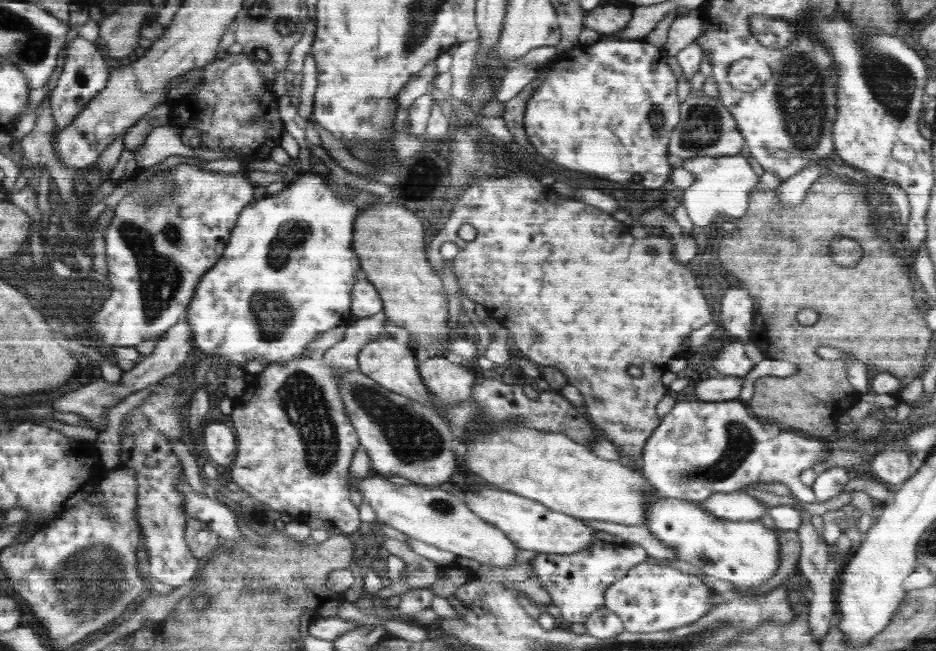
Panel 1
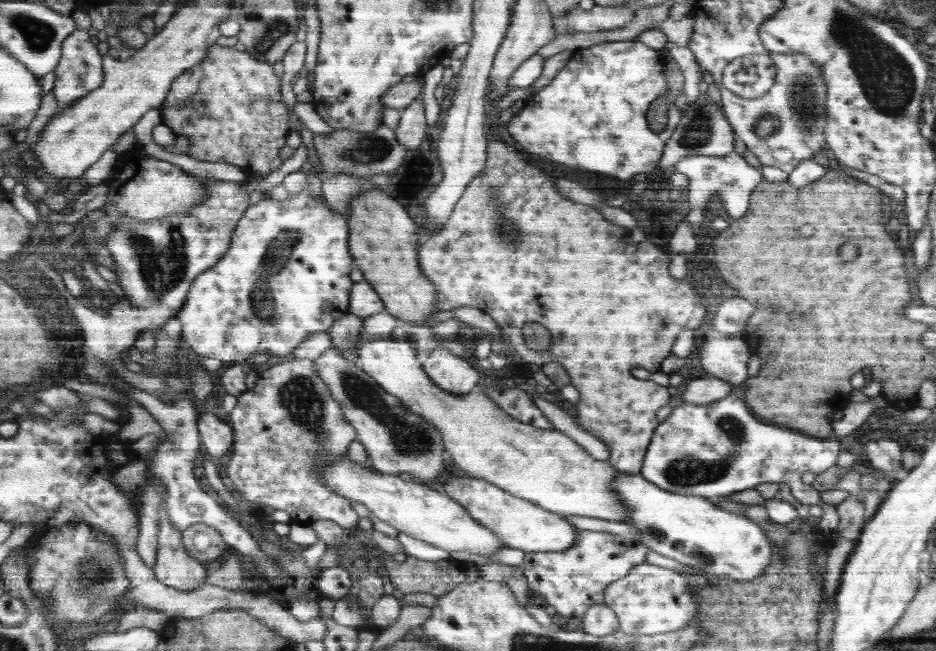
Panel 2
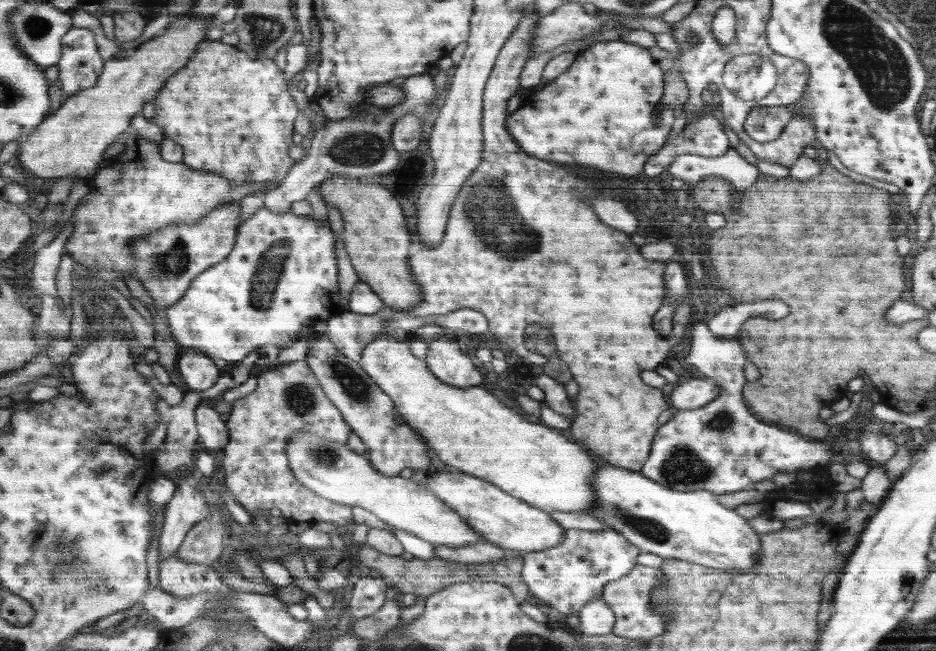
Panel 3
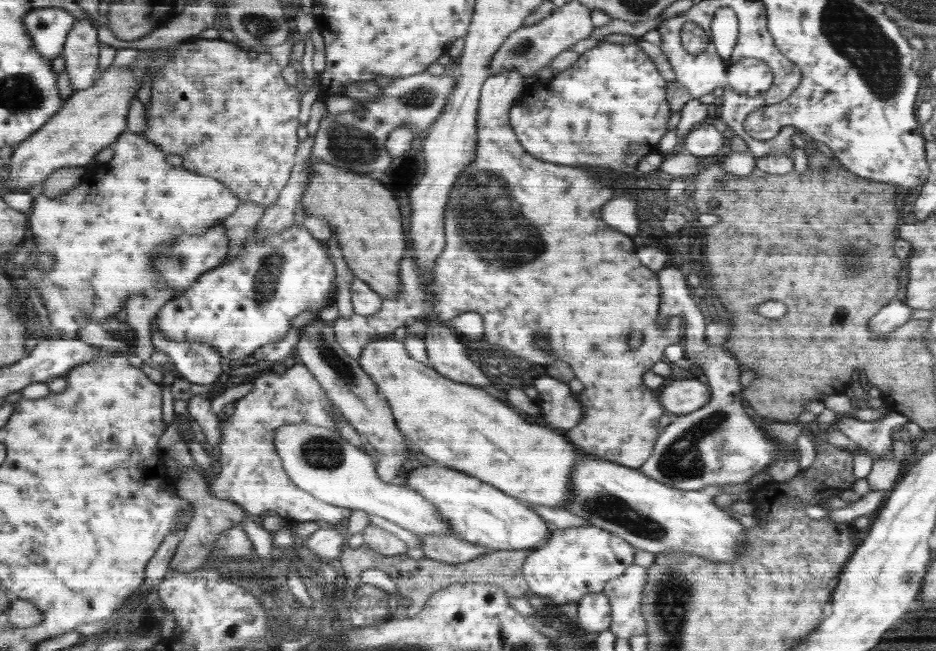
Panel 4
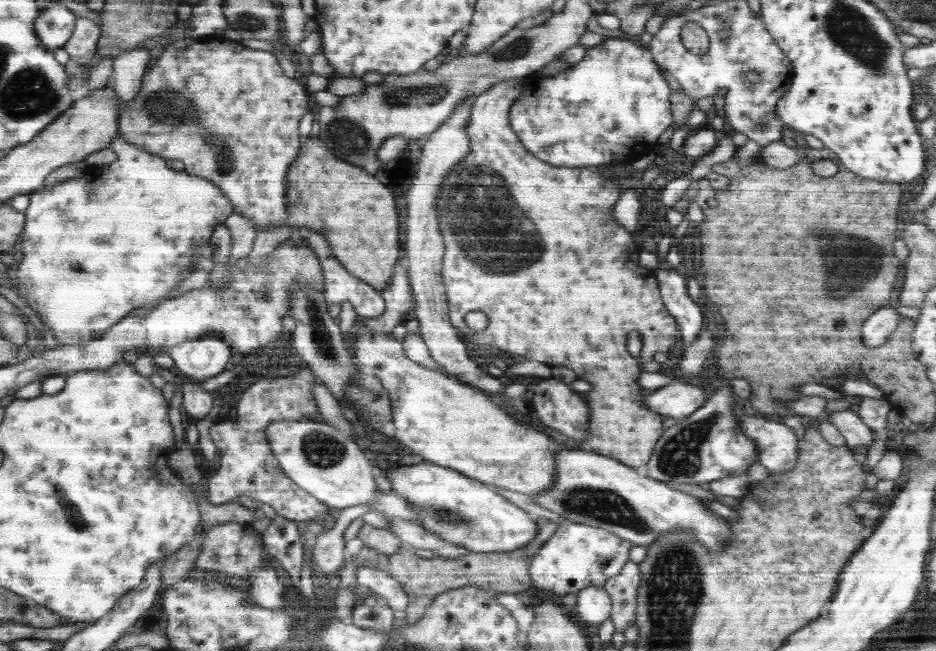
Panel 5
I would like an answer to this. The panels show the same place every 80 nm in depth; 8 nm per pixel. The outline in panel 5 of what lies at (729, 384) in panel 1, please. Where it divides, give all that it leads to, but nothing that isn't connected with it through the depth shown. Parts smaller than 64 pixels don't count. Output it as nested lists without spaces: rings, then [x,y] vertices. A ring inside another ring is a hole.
[[[678,378],[670,384],[656,389],[643,398],[643,404],[662,415],[662,418],[670,417],[677,420],[684,419],[696,412],[705,404],[704,388],[691,383],[680,382]]]

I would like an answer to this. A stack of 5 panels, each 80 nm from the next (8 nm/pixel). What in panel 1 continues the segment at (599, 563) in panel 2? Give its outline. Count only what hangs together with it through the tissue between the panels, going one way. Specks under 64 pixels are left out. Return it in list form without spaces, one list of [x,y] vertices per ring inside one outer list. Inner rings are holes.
[[[596,531],[591,543],[572,554],[536,553],[532,558],[533,571],[542,588],[548,592],[552,605],[562,613],[568,623],[586,624],[588,616],[605,607],[605,590],[620,580],[637,564],[644,562],[649,554],[635,542],[623,537]]]

